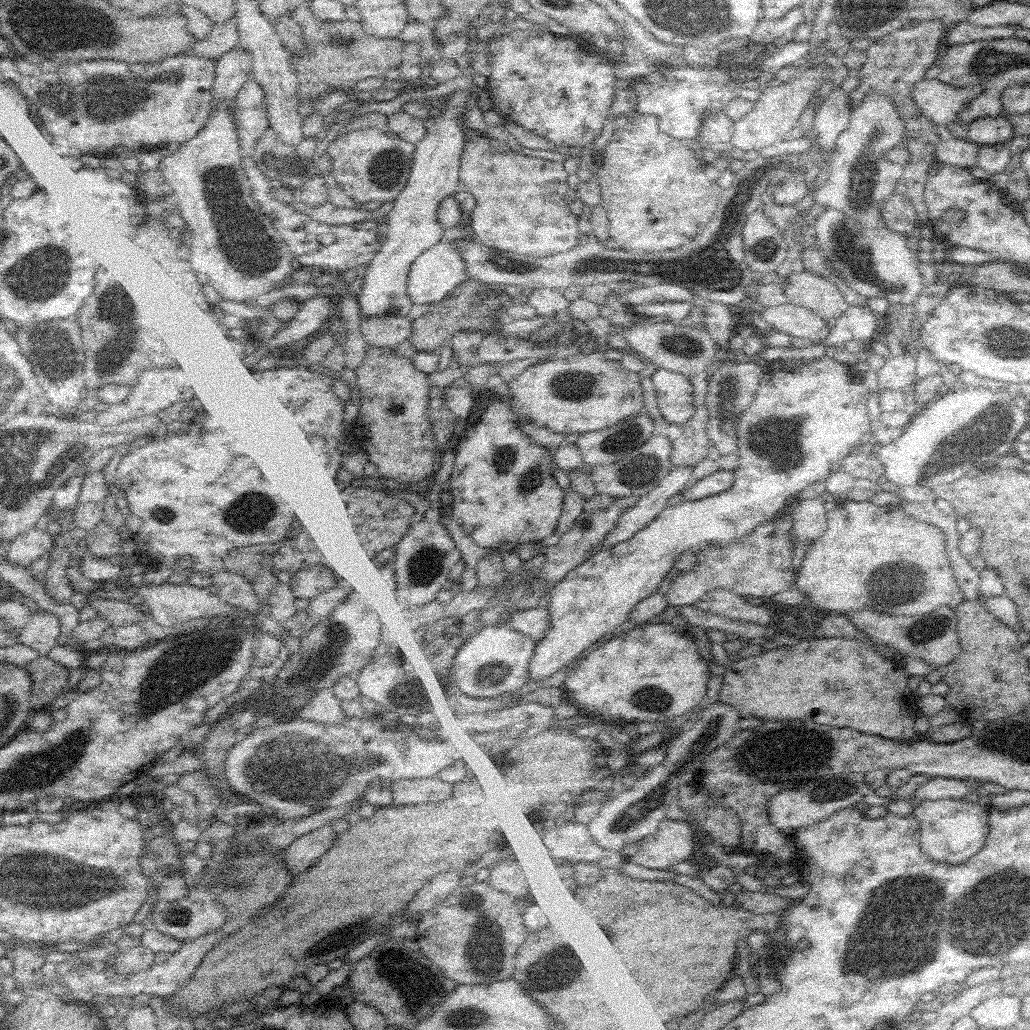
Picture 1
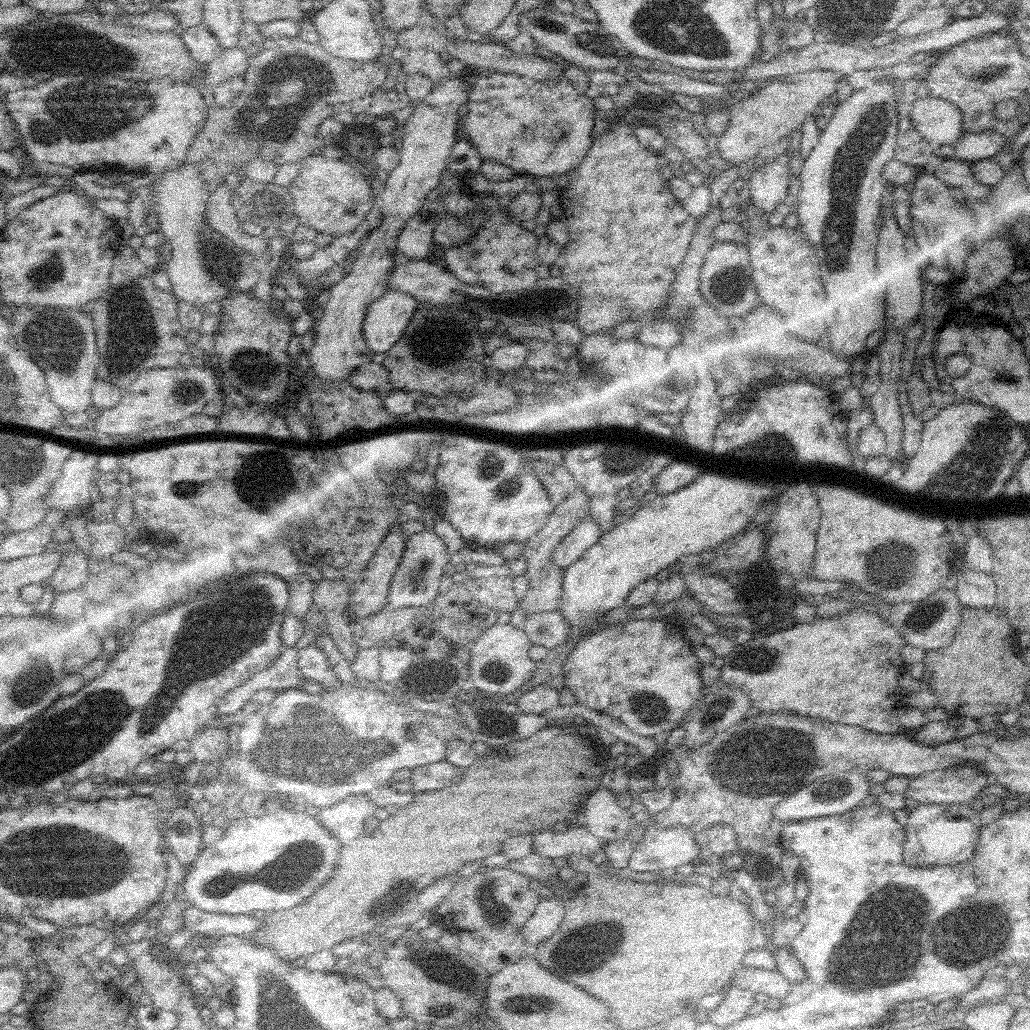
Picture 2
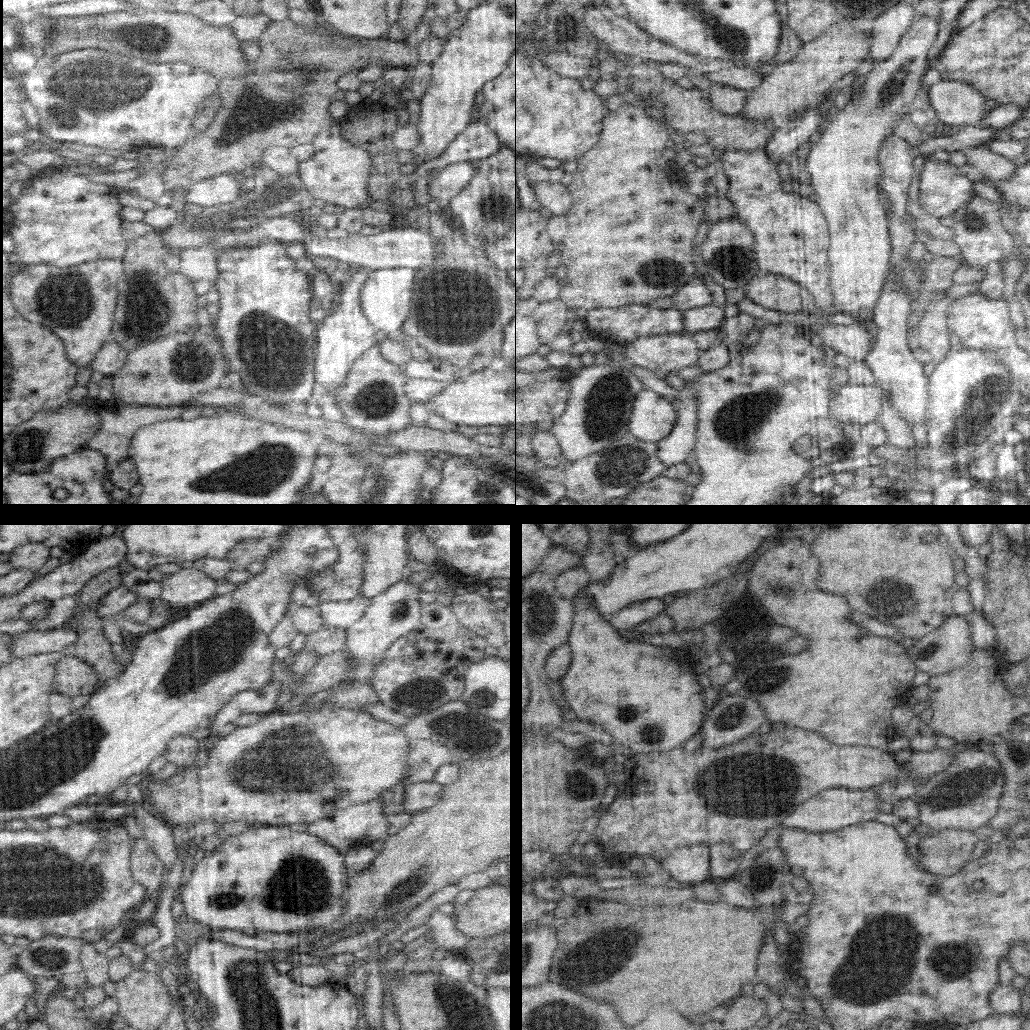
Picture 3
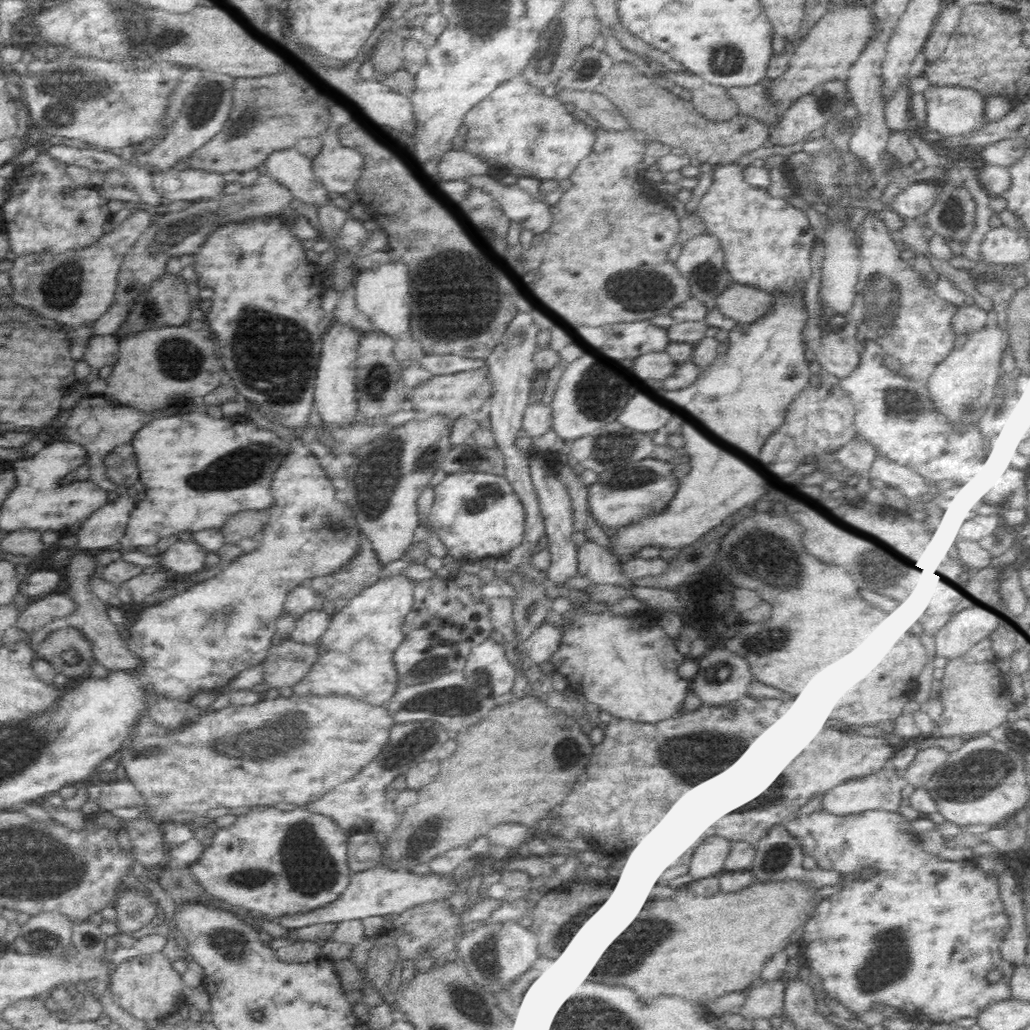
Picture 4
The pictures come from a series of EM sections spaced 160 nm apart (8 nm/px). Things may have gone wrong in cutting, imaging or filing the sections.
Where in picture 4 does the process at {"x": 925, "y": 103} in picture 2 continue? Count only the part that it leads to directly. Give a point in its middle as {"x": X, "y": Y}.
{"x": 953, "y": 112}

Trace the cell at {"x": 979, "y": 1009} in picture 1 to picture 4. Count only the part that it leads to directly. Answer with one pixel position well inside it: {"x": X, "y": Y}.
{"x": 1005, "y": 1019}

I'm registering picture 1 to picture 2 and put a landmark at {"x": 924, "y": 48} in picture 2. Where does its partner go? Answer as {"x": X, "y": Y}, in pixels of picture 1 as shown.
{"x": 938, "y": 35}

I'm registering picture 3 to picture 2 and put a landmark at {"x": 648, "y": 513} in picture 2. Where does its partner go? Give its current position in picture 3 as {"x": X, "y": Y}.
{"x": 645, "y": 548}

